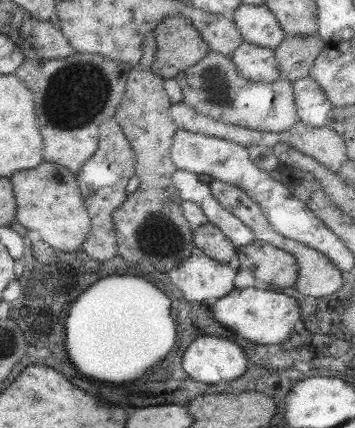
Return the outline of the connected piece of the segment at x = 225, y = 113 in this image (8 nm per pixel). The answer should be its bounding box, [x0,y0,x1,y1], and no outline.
[174,52,298,132]

